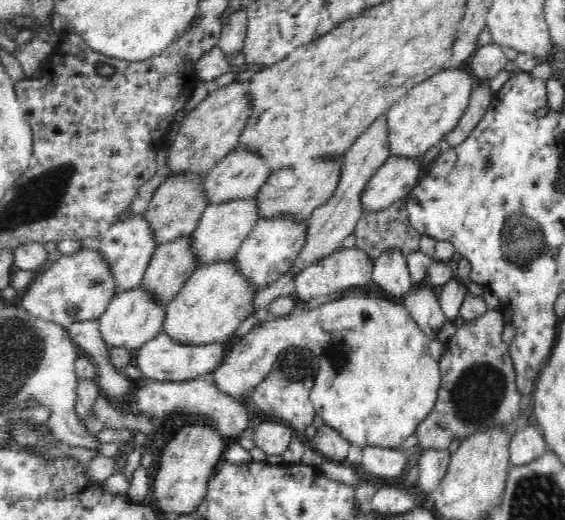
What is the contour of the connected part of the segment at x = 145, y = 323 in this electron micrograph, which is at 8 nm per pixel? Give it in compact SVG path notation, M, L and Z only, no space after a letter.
M140 284L128 292L118 293L113 297L104 314L98 318L99 329L106 344L112 344L113 347L139 349L143 344L162 333L165 316L166 307L158 304L155 296L151 296L151 292L147 292L147 288Z

